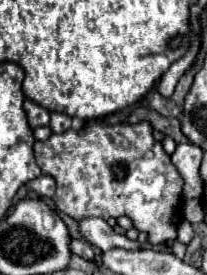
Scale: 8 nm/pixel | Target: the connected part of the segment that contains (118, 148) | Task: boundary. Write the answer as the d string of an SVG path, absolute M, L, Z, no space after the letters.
M88 122L86 128L76 132L74 128L62 132L62 134L52 134L44 142L34 144L36 152L36 162L42 170L42 174L52 176L56 180L56 194L54 202L56 208L74 220L82 220L86 216L96 216L96 218L120 218L128 216L138 232L148 234L148 244L172 244L176 240L176 224L172 222L174 216L180 216L182 210L182 176L178 170L172 166L170 156L162 150L162 144L158 144L152 138L152 126L148 122L138 122L138 124L102 124L102 122Z

